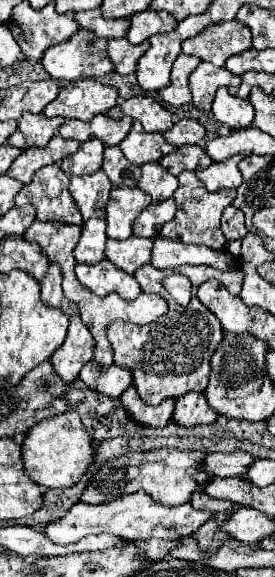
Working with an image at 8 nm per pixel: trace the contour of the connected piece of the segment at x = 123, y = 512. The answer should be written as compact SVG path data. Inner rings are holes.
M135 492L135 494L127 494L127 496L121 496L113 502L97 504L97 506L79 502L75 506L71 506L71 510L63 518L49 522L47 526L41 526L41 532L47 534L47 538L51 538L51 542L55 542L55 544L73 544L85 536L103 534L103 532L115 534L117 538L123 538L123 540L131 540L131 538L133 540L147 540L147 538L173 540L173 538L197 532L197 528L203 522L207 522L209 518L211 518L209 512L195 510L189 502L181 504L181 506L167 508L167 506L153 502L149 494ZM167 528L173 528L173 530L167 530ZM129 534L135 534L135 536L129 536Z

